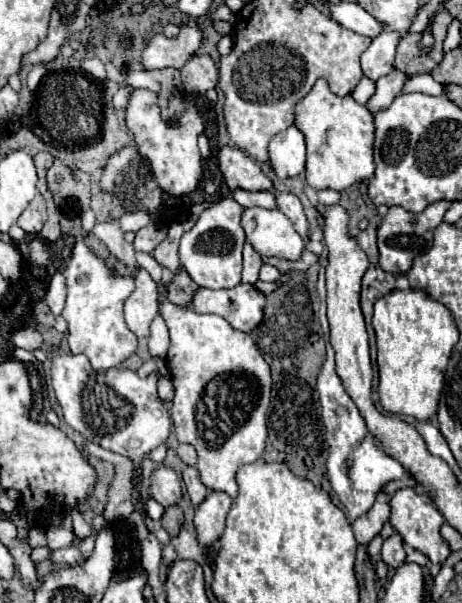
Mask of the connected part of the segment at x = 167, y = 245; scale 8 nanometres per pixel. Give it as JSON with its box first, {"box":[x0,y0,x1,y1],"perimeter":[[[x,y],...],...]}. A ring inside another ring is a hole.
{"box":[154,219,194,273],"perimeter":[[[188,219],[188,221],[178,221],[174,223],[170,229],[168,229],[168,237],[156,247],[154,251],[154,259],[168,267],[172,273],[178,273],[182,269],[182,263],[178,259],[178,243],[180,243],[180,237],[182,237],[182,231],[190,231],[194,227],[194,221]]]}

